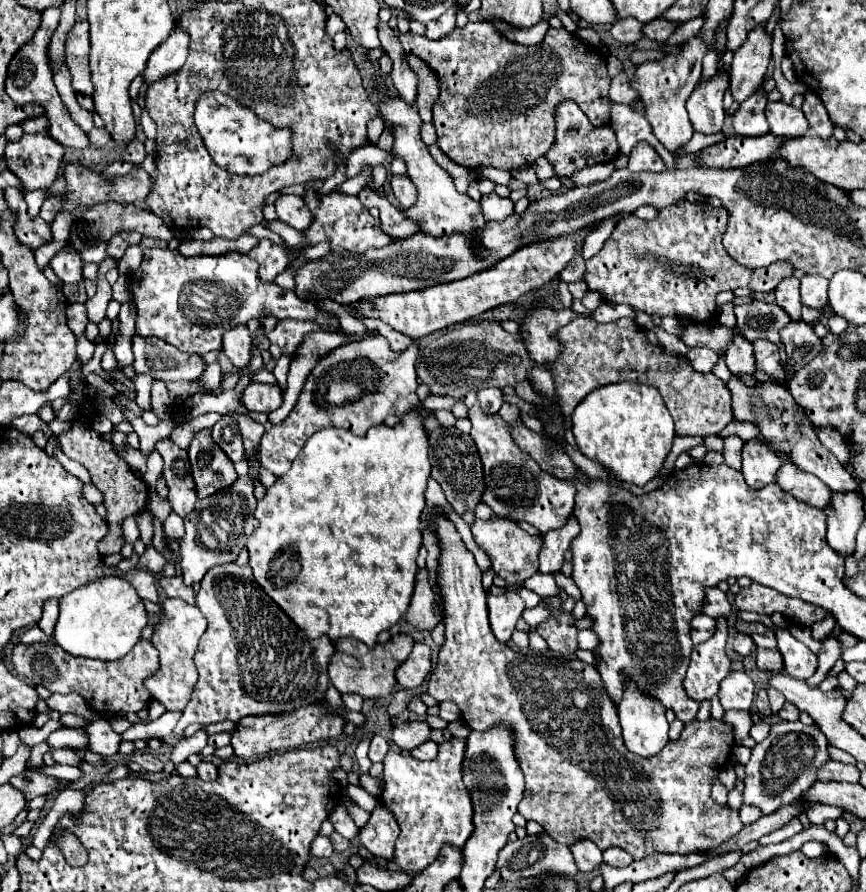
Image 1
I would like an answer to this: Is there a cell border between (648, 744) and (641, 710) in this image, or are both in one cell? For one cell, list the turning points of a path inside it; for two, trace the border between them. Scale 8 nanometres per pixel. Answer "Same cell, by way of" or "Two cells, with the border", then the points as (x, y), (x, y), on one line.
Same cell, by way of (650, 727)

